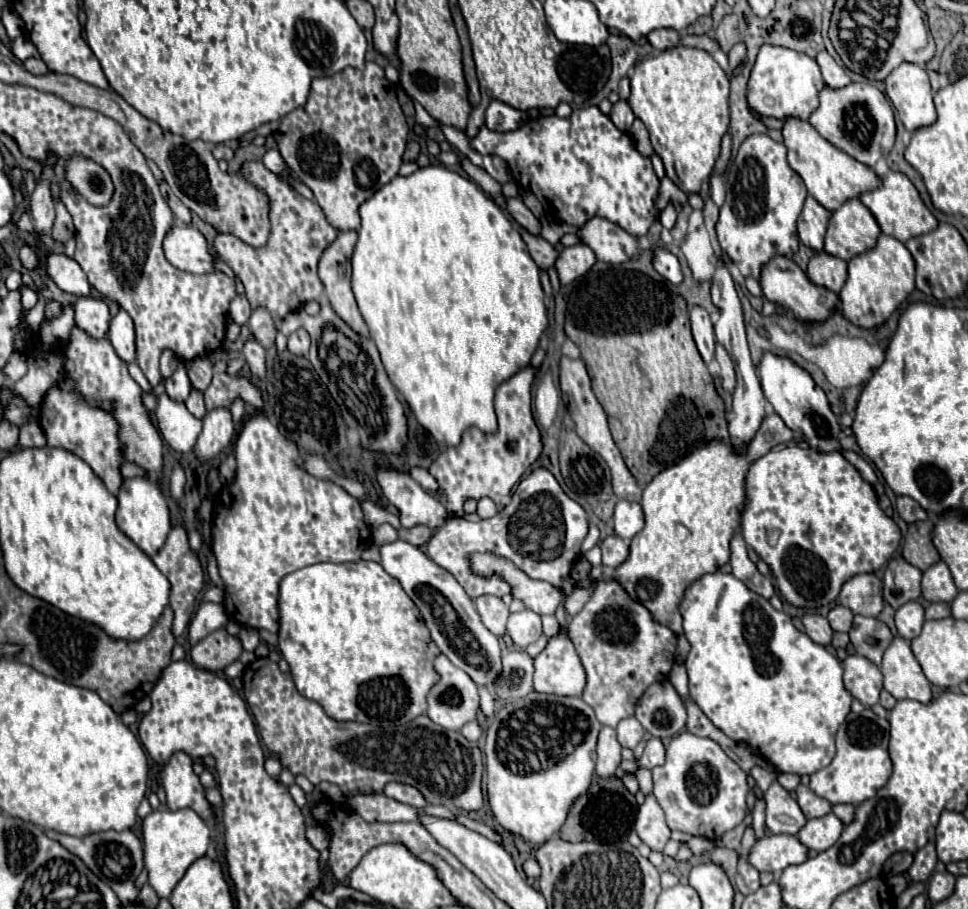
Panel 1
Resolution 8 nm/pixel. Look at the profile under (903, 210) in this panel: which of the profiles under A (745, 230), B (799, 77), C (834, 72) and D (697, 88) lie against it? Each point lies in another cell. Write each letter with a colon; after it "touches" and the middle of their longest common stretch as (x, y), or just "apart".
A: apart
B: apart
C: apart
D: apart

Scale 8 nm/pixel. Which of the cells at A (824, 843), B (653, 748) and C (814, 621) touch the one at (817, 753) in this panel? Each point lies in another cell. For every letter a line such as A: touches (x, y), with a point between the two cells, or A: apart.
A: apart
B: apart
C: touches (815, 642)

